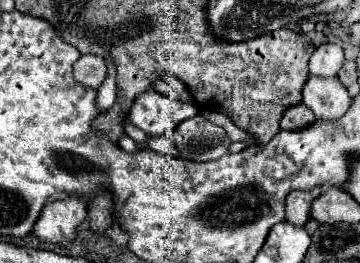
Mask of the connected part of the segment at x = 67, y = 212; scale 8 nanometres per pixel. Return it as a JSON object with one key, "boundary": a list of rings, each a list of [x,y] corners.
{"boundary":[[[67,198],[43,206],[41,216],[33,226],[33,234],[49,244],[69,244],[77,238],[77,226],[87,218],[83,200]]]}

